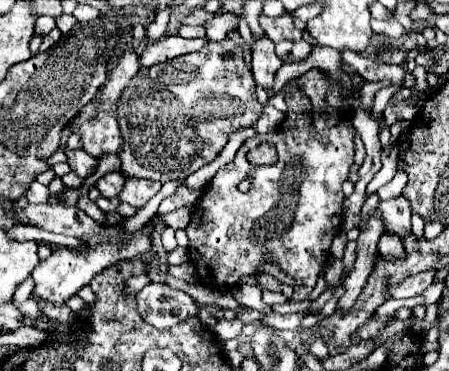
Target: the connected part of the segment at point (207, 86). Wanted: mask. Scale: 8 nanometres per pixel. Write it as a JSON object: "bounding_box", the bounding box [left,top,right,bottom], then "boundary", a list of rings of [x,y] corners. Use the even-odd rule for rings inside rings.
{"bounding_box":[117,37,263,183],"boundary":[[[225,37],[221,43],[207,41],[201,51],[175,57],[149,69],[141,69],[139,75],[131,79],[117,107],[117,121],[125,141],[123,151],[119,151],[123,175],[157,179],[161,183],[169,179],[187,179],[193,171],[211,163],[225,149],[229,137],[235,131],[251,127],[259,121],[263,107],[255,97],[251,67],[239,65],[239,57],[243,59],[243,51],[231,41],[231,37]],[[225,51],[231,51],[233,57],[223,57]]]}

